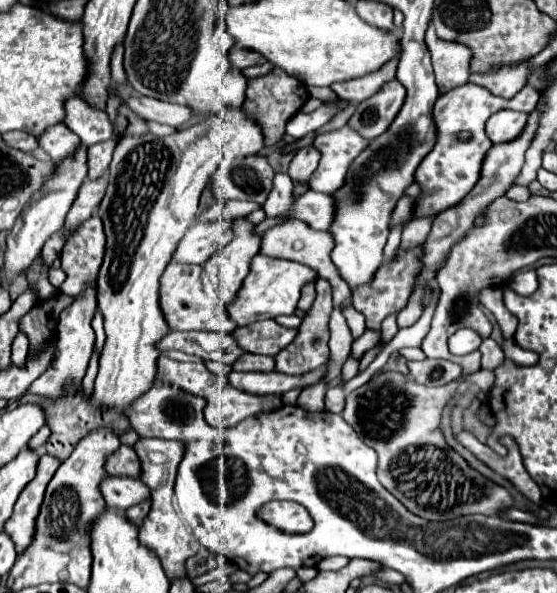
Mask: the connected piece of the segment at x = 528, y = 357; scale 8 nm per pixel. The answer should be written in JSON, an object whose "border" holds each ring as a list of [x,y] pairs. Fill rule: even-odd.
{"border":[[[504,339],[502,349],[504,349],[506,359],[510,359],[510,361],[516,363],[516,365],[524,365],[524,367],[526,367],[526,365],[534,365],[534,363],[538,361],[538,355],[536,355],[534,351],[524,351],[524,349],[520,349],[514,339]]]}

